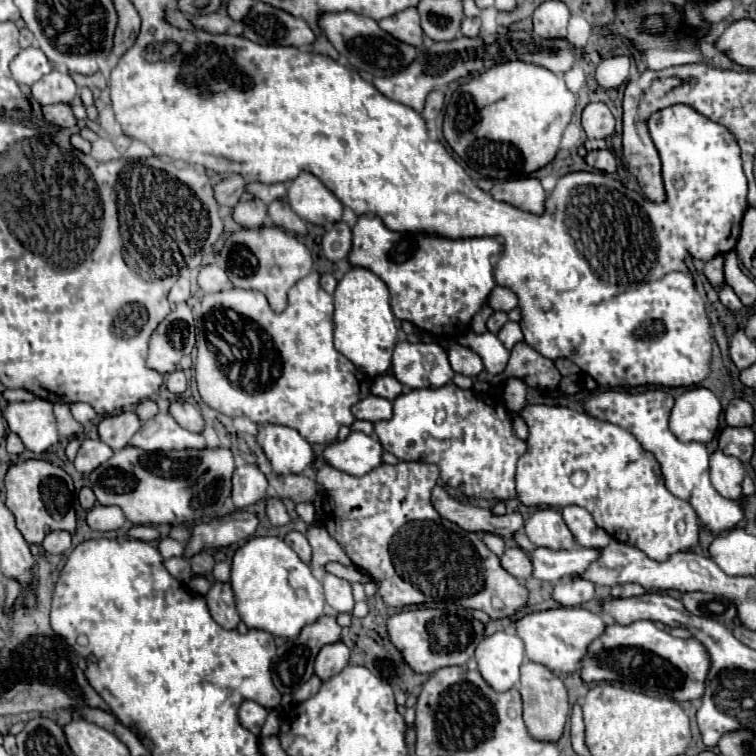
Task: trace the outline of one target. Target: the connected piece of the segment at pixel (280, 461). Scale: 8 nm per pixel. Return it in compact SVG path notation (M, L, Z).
M261 424L257 426L257 444L277 474L299 474L313 464L311 444L293 428Z

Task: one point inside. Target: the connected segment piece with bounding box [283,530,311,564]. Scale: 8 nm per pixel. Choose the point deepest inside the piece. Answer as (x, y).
(297, 541)

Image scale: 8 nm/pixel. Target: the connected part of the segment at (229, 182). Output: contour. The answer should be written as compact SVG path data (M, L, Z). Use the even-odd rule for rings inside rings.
M239 174L227 176L213 186L213 192L215 192L215 200L219 206L235 208L235 204L239 202L239 196L245 192L245 180Z

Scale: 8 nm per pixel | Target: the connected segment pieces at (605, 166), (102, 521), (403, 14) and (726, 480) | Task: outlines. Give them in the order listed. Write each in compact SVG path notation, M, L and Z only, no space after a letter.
M595 150L595 152L589 152L585 156L587 164L591 168L597 168L601 172L607 172L607 174L613 174L617 170L617 162L615 162L615 156L609 152L609 150Z
M95 504L87 512L87 524L93 530L99 530L99 532L119 530L125 524L125 516L123 516L119 506L101 506L101 504Z
M407 8L407 10L397 12L395 16L383 18L383 20L379 20L379 26L405 44L411 44L411 46L417 46L417 48L421 46L423 30L419 26L417 8Z
M721 450L711 454L711 484L723 498L729 500L741 498L743 476L745 476L745 468L741 460L733 456L725 456Z

